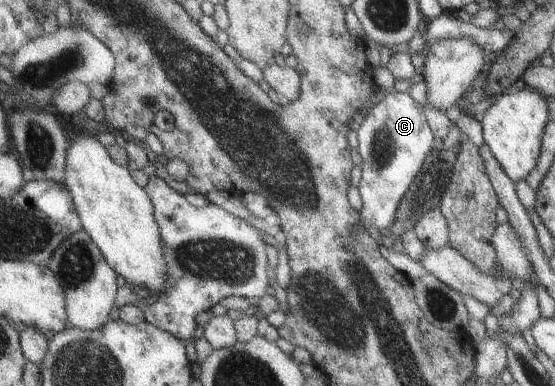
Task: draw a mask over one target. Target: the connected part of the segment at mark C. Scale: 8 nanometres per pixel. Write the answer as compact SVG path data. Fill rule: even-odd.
M389 89L379 103L370 109L366 108L363 114L365 119L359 125L359 129L355 131L357 135L357 147L355 149L361 156L361 165L359 165L361 175L357 184L361 209L358 211L359 223L357 225L365 231L369 227L379 230L387 227L393 221L400 199L413 181L413 177L420 170L423 158L431 150L434 137L423 115L422 105L413 100L408 92L396 92Z

